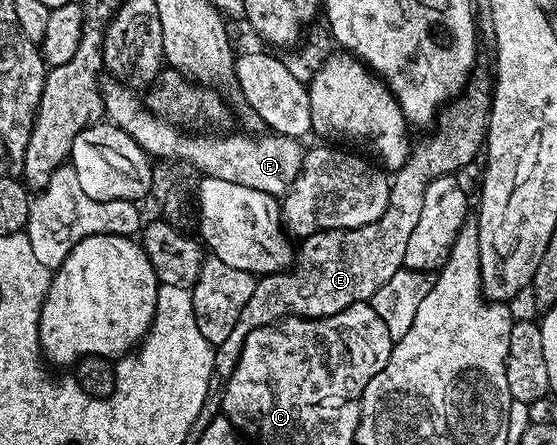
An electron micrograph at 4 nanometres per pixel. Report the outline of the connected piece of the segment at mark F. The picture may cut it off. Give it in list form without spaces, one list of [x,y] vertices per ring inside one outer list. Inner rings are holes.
[[[104,79],[99,82],[101,99],[107,120],[139,143],[149,158],[169,157],[172,161],[185,161],[206,177],[226,179],[226,183],[240,183],[254,191],[269,193],[279,198],[288,192],[303,166],[305,146],[297,138],[267,135],[261,141],[251,141],[236,133],[233,137],[183,137],[171,120],[165,119],[146,108],[135,88],[123,81]]]

